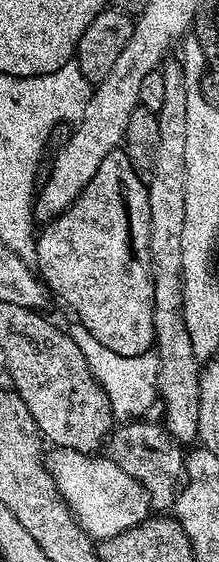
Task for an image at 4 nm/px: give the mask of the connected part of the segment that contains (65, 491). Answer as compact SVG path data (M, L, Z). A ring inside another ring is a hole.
M64 447L51 452L48 466L58 486L58 493L70 506L70 514L75 521L90 534L91 539L111 539L133 527L140 527L143 521L151 518L152 504L144 485L140 485L136 477L128 477L116 461L102 453L86 454Z

